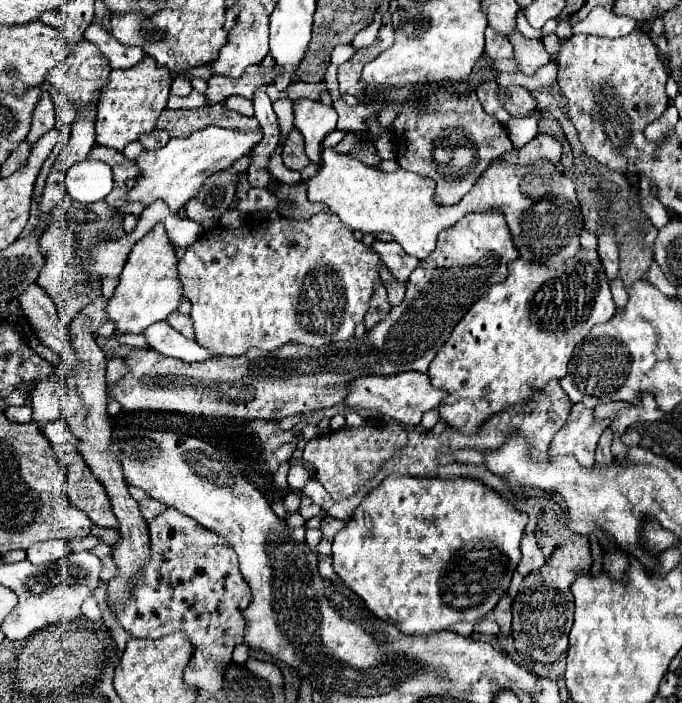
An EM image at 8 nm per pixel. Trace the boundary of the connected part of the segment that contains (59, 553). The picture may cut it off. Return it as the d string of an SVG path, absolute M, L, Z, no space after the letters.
M49 539L49 541L39 541L33 543L27 549L27 559L35 565L43 565L43 563L53 563L59 561L63 557L67 557L71 553L71 545L69 541L63 539Z

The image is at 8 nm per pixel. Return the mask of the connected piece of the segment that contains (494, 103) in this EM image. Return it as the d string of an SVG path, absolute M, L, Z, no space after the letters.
M485 81L477 87L477 97L479 97L483 109L487 109L487 113L495 113L495 117L499 117L501 123L507 123L509 113L499 105L497 91L499 91L499 87L495 81Z

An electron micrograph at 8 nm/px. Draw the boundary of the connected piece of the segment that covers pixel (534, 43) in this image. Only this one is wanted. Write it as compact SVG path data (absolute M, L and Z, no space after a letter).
M517 29L509 35L513 45L513 61L519 65L519 71L525 75L533 75L539 67L551 61L551 55L545 51L539 39L525 39Z

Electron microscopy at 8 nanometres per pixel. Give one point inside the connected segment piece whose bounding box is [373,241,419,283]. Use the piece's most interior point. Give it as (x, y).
(393, 258)

